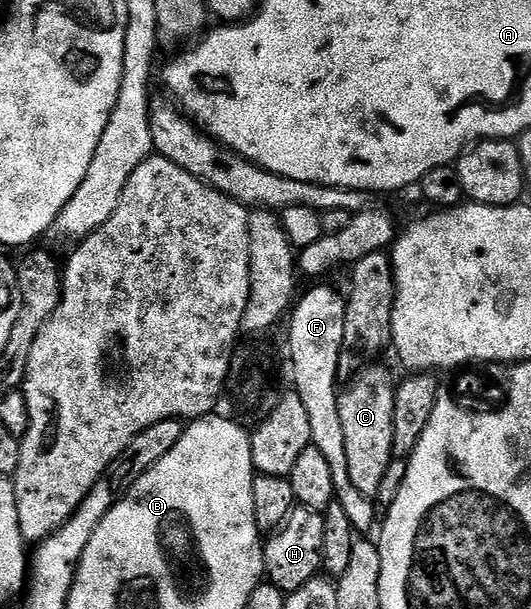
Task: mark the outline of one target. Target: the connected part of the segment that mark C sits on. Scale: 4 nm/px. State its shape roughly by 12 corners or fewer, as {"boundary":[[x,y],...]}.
{"boundary":[[372,362],[339,393],[350,481],[375,497],[394,459],[394,379]]}

